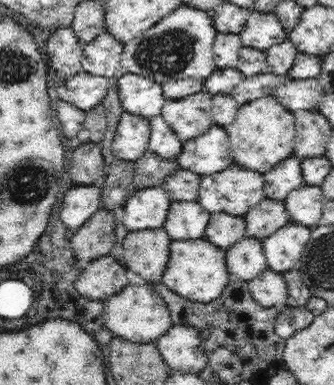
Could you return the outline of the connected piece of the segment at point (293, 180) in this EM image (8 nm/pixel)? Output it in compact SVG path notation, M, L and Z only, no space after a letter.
M292 154L290 158L282 160L274 168L263 173L266 178L264 190L268 198L283 201L290 191L305 185L301 161L301 158Z

